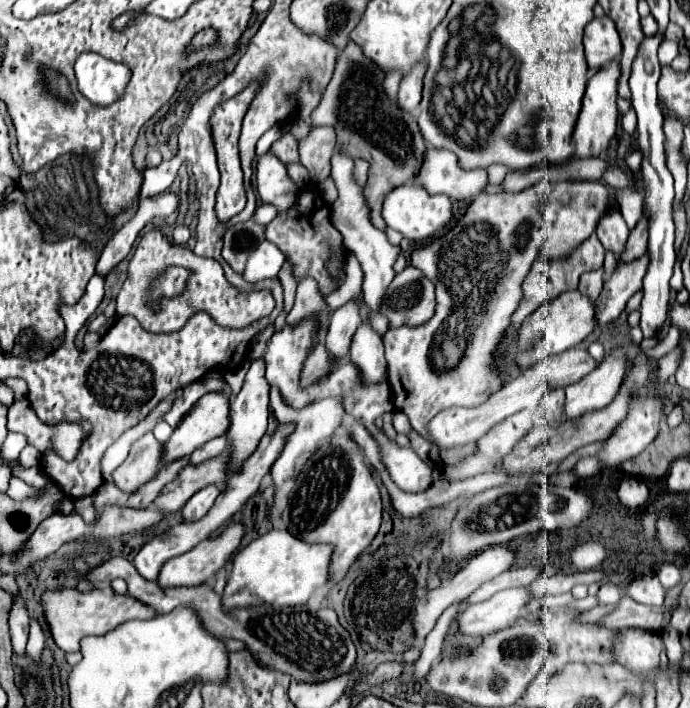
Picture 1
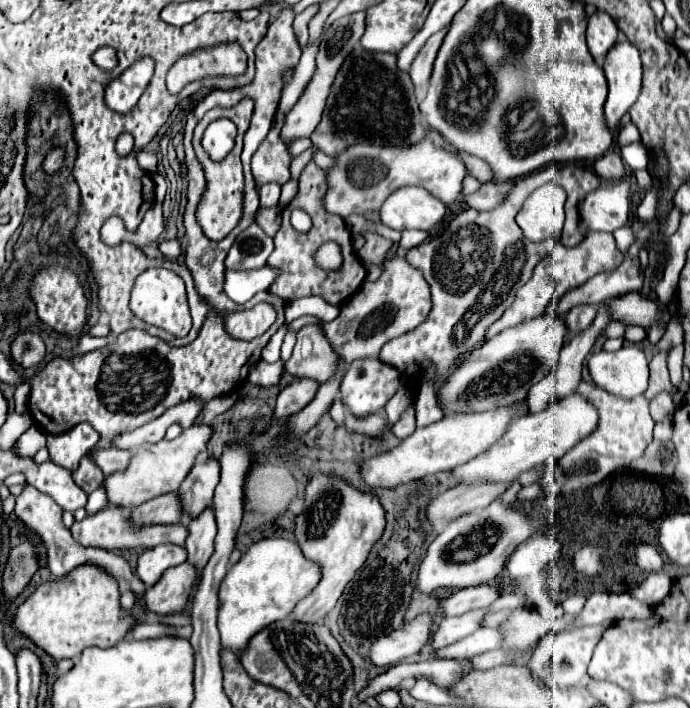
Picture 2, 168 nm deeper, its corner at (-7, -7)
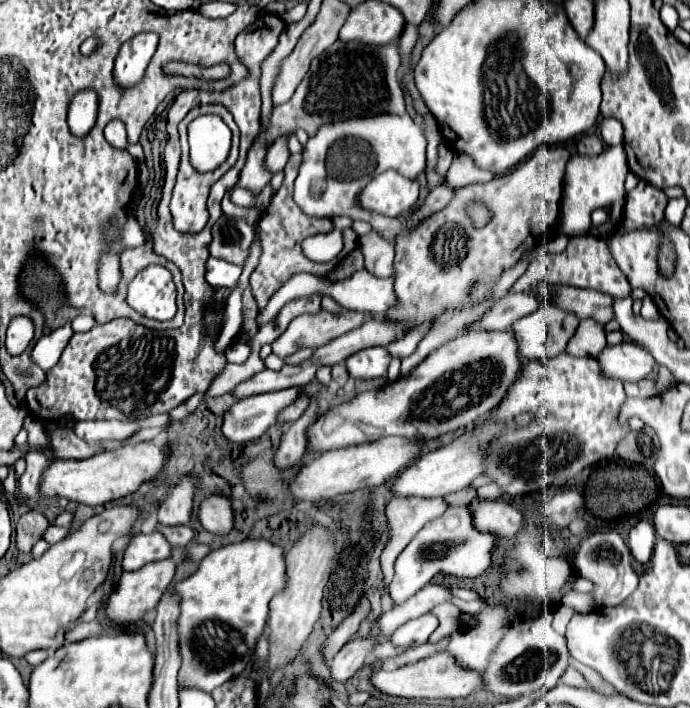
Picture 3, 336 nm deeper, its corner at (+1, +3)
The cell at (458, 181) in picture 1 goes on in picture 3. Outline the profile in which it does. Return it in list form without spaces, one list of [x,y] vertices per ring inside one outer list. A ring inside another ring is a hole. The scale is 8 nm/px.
[[[409,114],[373,116],[321,126],[319,132],[305,144],[303,162],[299,168],[299,176],[295,180],[295,202],[309,216],[349,216],[353,220],[365,220],[373,226],[373,230],[381,232],[381,236],[395,242],[395,236],[409,233],[425,216],[445,208],[455,196],[455,188],[449,184],[435,188],[427,194],[425,202],[411,216],[403,218],[387,218],[377,216],[375,212],[361,210],[359,194],[377,174],[385,170],[397,170],[405,178],[417,180],[419,174],[423,174],[427,168],[425,148],[425,134]]]

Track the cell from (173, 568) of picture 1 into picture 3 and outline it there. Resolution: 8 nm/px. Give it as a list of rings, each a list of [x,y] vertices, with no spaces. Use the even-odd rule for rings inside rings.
[[[169,558],[169,560],[157,560],[153,564],[147,564],[145,568],[137,570],[137,572],[123,572],[123,576],[119,580],[119,586],[109,596],[109,602],[105,606],[107,616],[117,624],[127,624],[127,622],[141,620],[149,610],[153,610],[157,606],[157,602],[165,594],[169,582],[175,576],[175,566],[177,566],[175,560]]]

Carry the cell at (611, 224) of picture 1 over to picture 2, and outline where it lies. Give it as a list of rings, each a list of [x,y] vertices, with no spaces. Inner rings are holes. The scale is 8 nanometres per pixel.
[[[625,174],[623,182],[603,182],[597,190],[589,192],[581,200],[579,212],[583,224],[589,230],[613,232],[629,222],[631,210],[631,174]]]

